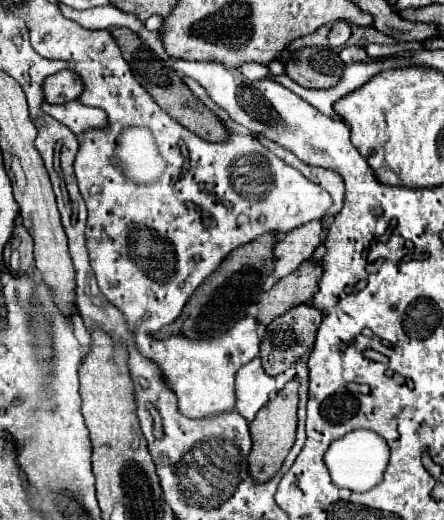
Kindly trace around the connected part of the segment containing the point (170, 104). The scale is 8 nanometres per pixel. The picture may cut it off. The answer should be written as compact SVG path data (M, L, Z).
M111 27L111 33L115 37L115 41L119 43L121 47L121 53L123 57L129 61L131 65L131 71L135 75L135 79L147 89L147 93L157 101L157 105L167 111L175 121L179 121L183 127L187 127L189 131L193 131L195 135L199 135L201 139L205 141L213 141L213 143L221 143L227 139L227 127L223 125L223 121L213 113L209 111L193 93L191 89L185 87L183 79L167 65L163 65L163 61L159 57L151 57L149 53L153 53L141 39L137 33L133 33L131 29L125 29L125 27Z

